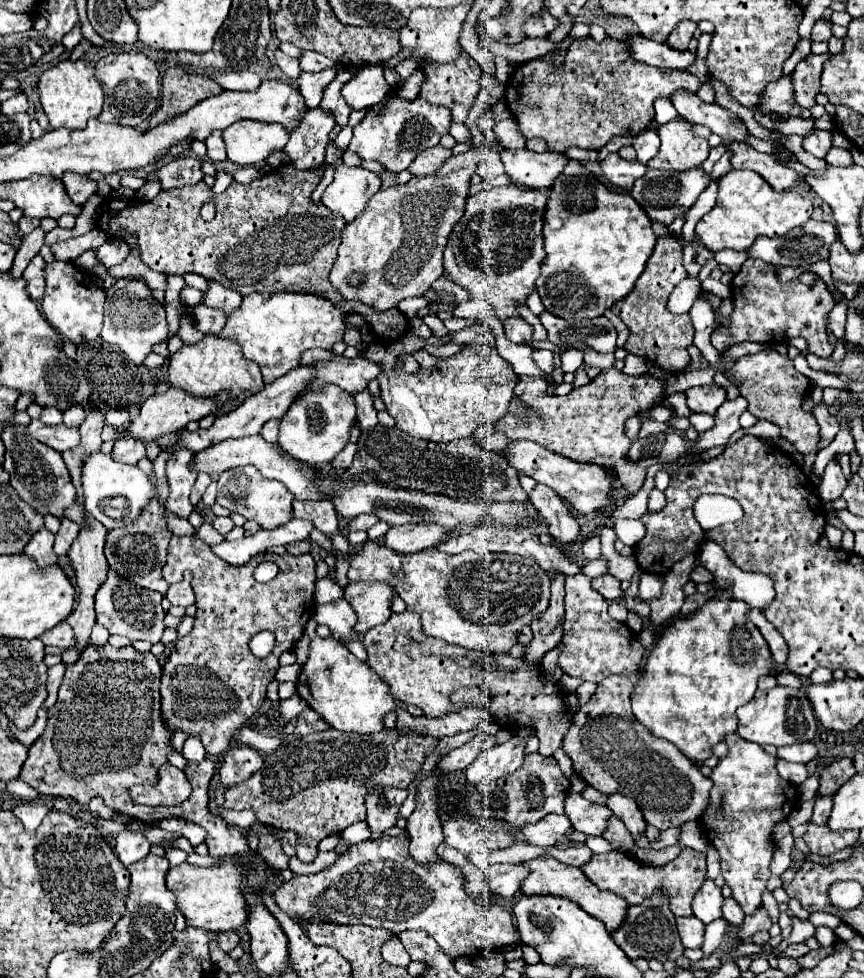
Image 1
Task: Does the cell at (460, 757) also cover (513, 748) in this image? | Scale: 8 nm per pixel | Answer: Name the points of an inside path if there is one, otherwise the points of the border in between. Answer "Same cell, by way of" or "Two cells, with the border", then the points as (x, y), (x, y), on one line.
Two cells, with the border (464, 771), (483, 750), (492, 748), (497, 743)

